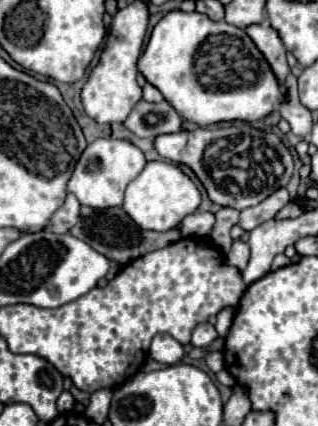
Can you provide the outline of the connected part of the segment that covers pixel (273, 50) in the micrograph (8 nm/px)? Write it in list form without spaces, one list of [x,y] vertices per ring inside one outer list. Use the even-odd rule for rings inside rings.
[[[252,24],[250,28],[246,28],[246,34],[254,40],[258,50],[266,56],[276,78],[280,82],[284,82],[290,68],[286,64],[286,48],[284,48],[278,32],[274,28],[268,28],[268,26],[262,26],[262,24]]]

